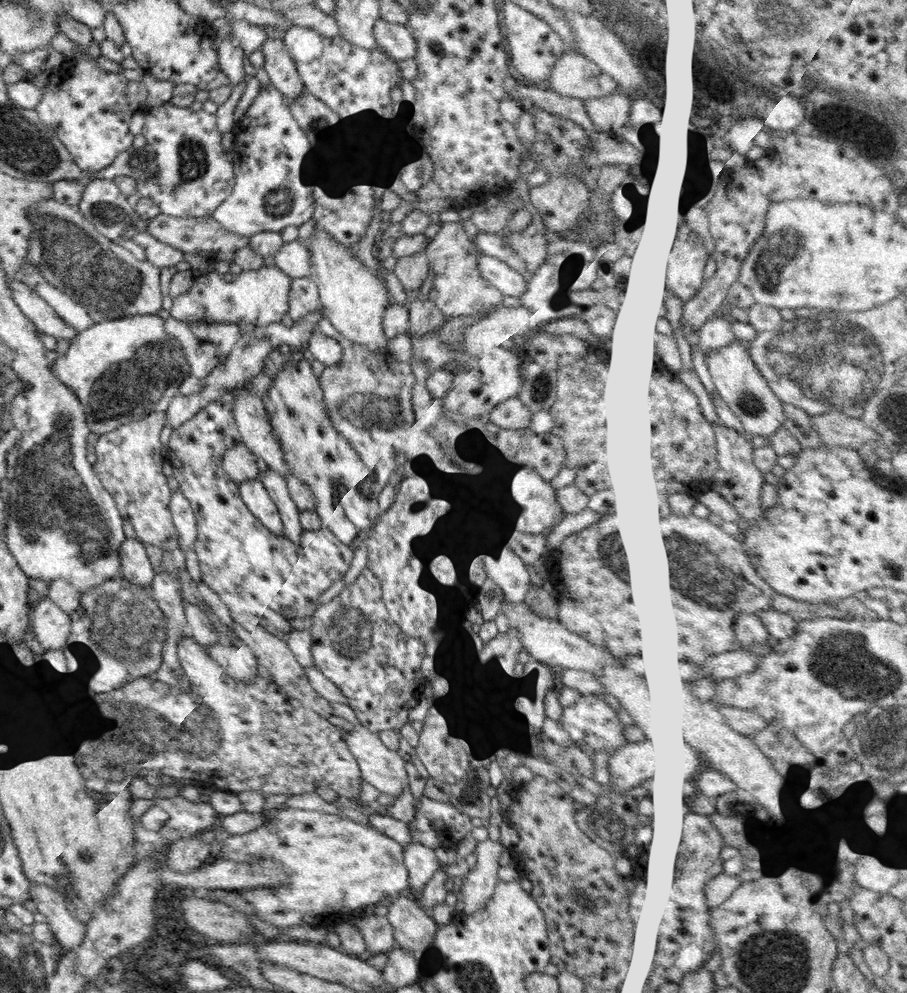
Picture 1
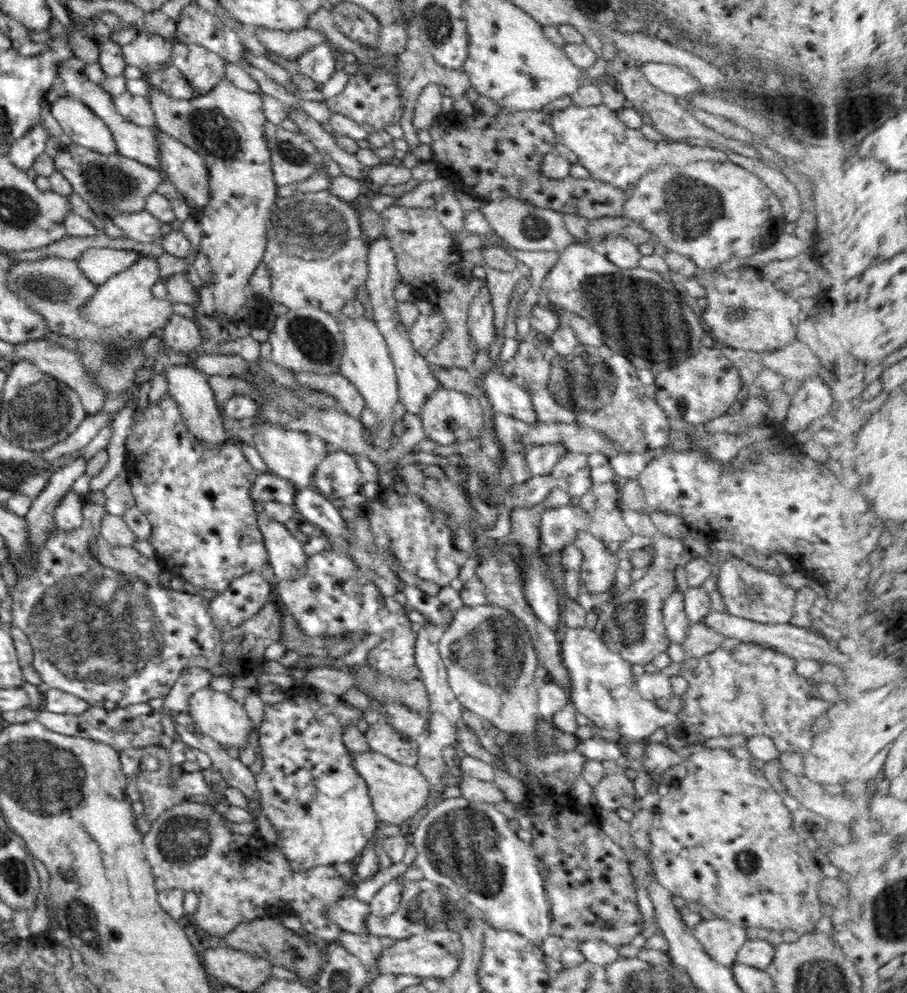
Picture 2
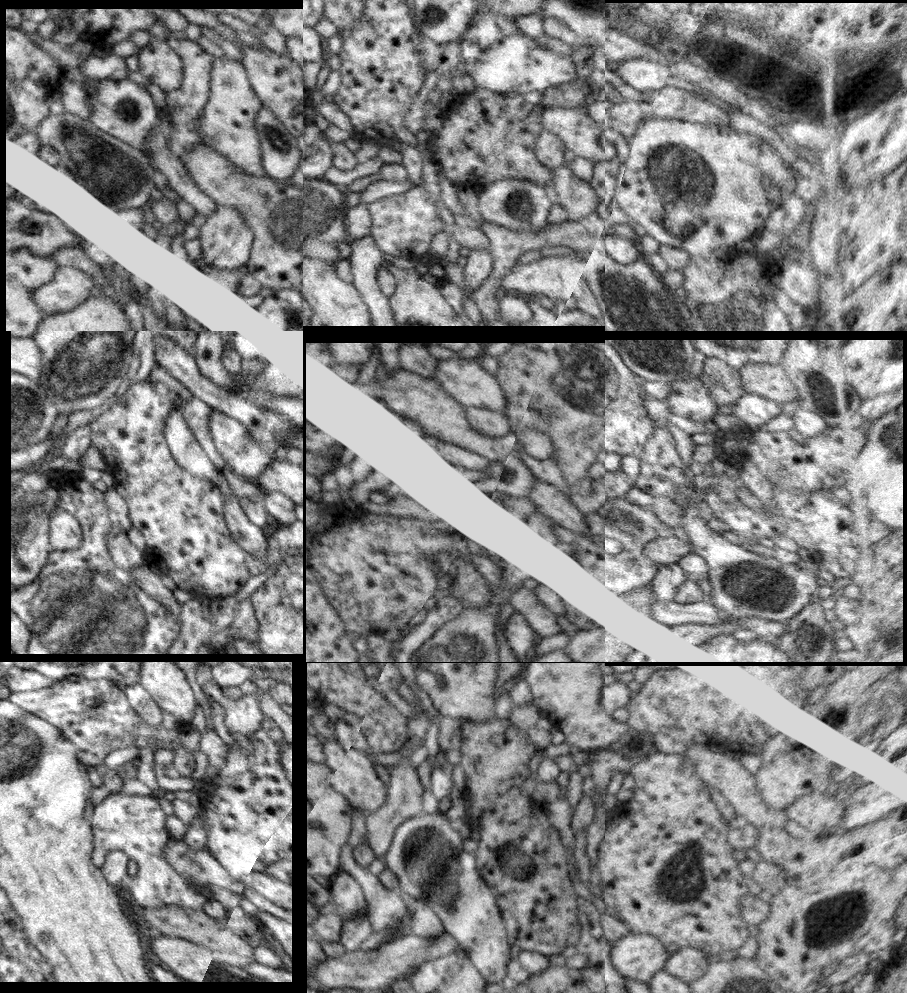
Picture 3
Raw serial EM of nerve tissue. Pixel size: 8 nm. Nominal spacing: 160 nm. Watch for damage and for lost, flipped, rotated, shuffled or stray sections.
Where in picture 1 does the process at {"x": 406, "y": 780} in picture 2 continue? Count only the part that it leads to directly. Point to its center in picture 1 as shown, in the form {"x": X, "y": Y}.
{"x": 247, "y": 738}

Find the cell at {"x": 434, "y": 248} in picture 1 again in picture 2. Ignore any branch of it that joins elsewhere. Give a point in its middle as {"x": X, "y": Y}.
{"x": 429, "y": 259}

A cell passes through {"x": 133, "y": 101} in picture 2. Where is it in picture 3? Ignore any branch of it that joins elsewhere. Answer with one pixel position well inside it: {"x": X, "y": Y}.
{"x": 124, "y": 109}

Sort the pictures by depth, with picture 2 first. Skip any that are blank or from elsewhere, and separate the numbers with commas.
2, 3, 1

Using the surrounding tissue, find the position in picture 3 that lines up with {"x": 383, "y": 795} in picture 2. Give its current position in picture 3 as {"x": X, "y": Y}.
{"x": 361, "y": 803}

